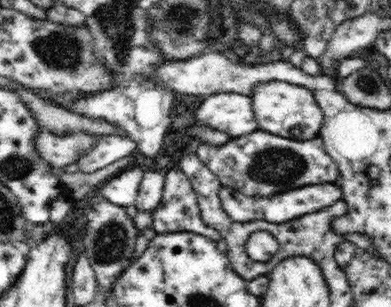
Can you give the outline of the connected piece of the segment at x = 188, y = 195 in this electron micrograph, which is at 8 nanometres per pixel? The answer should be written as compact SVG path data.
M179 167L172 168L164 178L163 201L152 213L156 233L191 232L216 243L222 240L221 234L202 220L197 194L183 171Z

